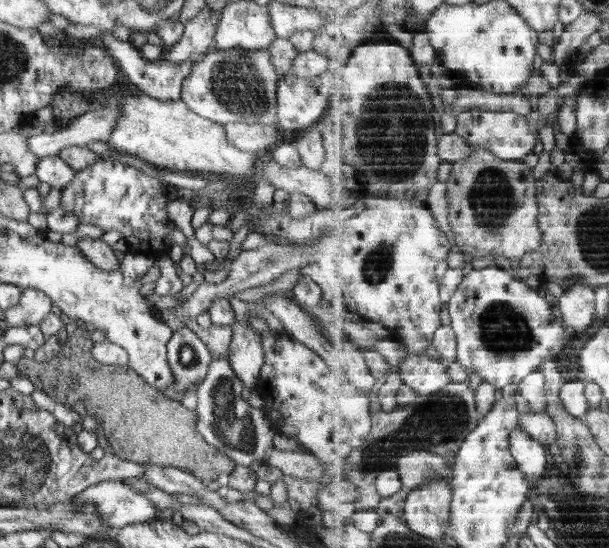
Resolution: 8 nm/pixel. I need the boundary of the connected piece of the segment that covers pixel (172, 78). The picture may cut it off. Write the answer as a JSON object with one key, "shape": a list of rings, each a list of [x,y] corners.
{"shape":[[[102,30],[105,46],[108,48],[110,55],[114,58],[117,66],[123,69],[127,74],[130,82],[134,83],[139,91],[143,91],[146,96],[161,101],[180,100],[183,79],[190,74],[194,61],[187,62],[169,62],[163,58],[157,60],[148,60],[141,55],[139,48],[135,47],[130,41],[121,41],[113,36],[112,30]]]}

